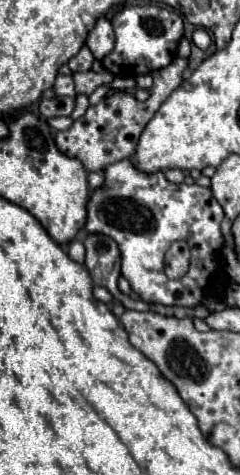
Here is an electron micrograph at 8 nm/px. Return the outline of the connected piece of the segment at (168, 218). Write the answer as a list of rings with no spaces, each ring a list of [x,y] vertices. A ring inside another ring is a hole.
[[[124,159],[118,163],[108,165],[106,169],[106,183],[90,195],[88,201],[88,221],[86,231],[90,233],[104,233],[110,235],[122,255],[122,275],[128,279],[132,291],[146,303],[160,303],[160,305],[178,305],[178,307],[196,307],[204,303],[208,297],[218,297],[222,279],[216,269],[216,253],[222,249],[222,233],[220,223],[224,219],[224,209],[212,197],[210,187],[200,185],[186,185],[186,183],[170,183],[162,171],[158,173],[142,173],[134,167],[132,159]],[[174,241],[186,241],[194,253],[194,269],[190,269],[182,279],[168,279],[164,273],[164,253]]]

